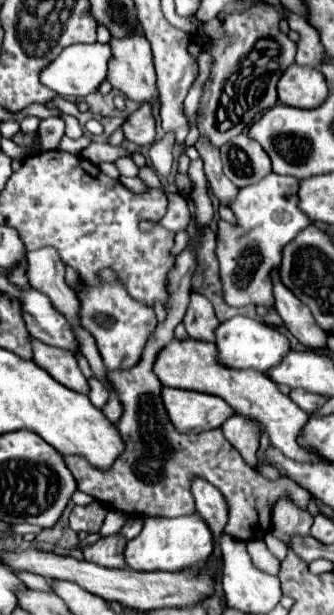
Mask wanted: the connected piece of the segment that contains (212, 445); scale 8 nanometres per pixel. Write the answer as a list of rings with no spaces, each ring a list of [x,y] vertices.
[[[186,248],[176,258],[176,268],[168,272],[168,306],[166,306],[166,320],[158,322],[152,336],[148,336],[148,344],[140,354],[136,368],[128,372],[106,372],[106,380],[112,384],[120,404],[124,404],[122,420],[114,422],[120,436],[124,436],[124,456],[112,464],[108,472],[100,472],[92,468],[88,460],[82,456],[68,456],[66,464],[72,470],[78,490],[94,496],[98,502],[112,510],[120,510],[126,516],[186,516],[194,514],[194,498],[190,494],[190,484],[196,478],[202,478],[216,486],[228,506],[230,506],[230,532],[234,540],[248,542],[260,540],[270,532],[272,524],[272,510],[278,500],[288,498],[298,508],[306,510],[312,496],[302,490],[292,480],[268,480],[260,476],[258,468],[244,462],[240,452],[224,438],[222,430],[208,430],[200,434],[182,434],[178,432],[172,422],[168,420],[166,408],[162,404],[162,384],[152,372],[152,364],[156,354],[174,338],[176,324],[182,322],[184,312],[190,302],[192,290],[192,272],[196,268],[196,258],[190,248]]]

